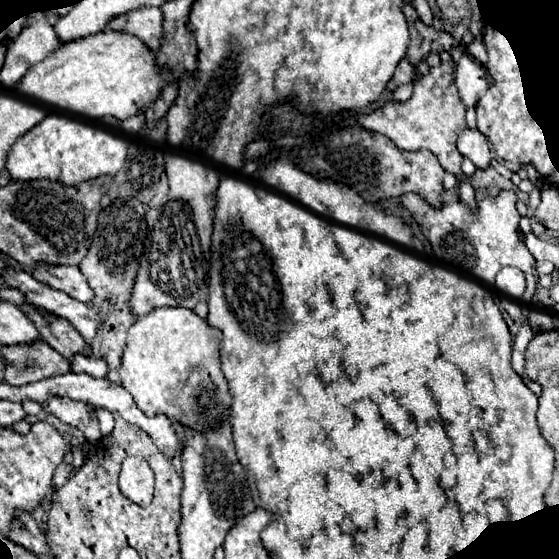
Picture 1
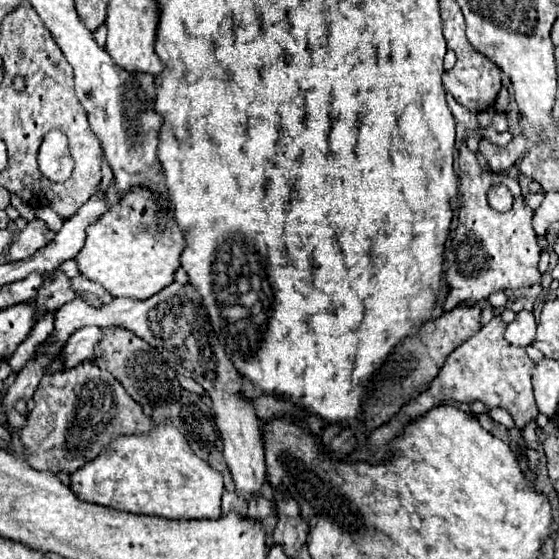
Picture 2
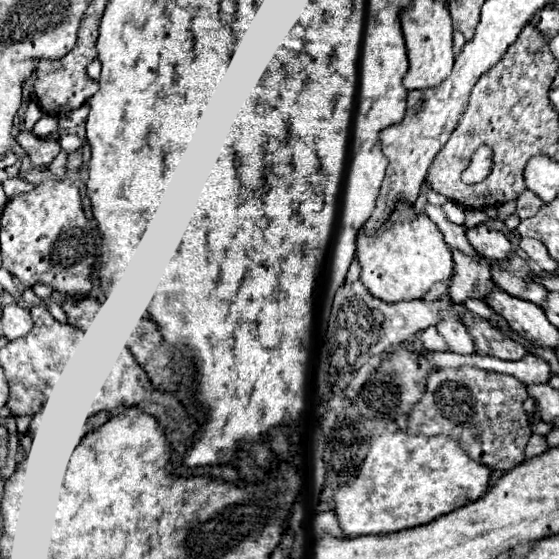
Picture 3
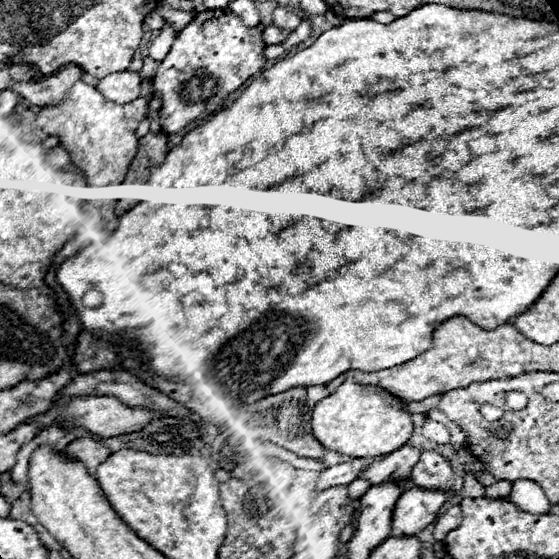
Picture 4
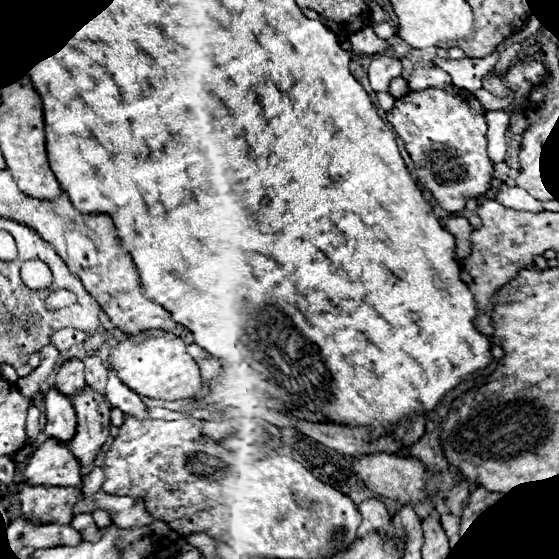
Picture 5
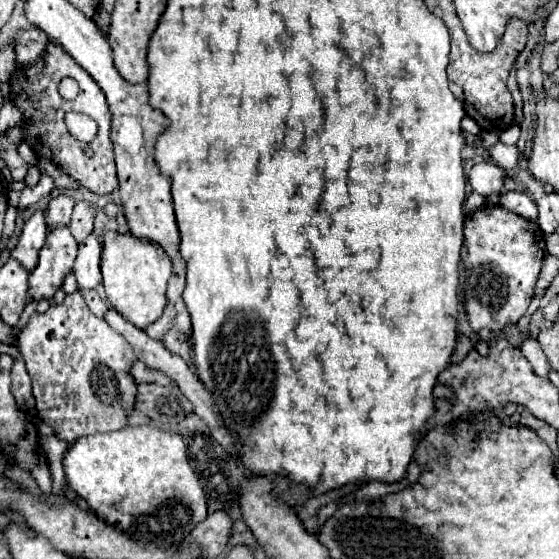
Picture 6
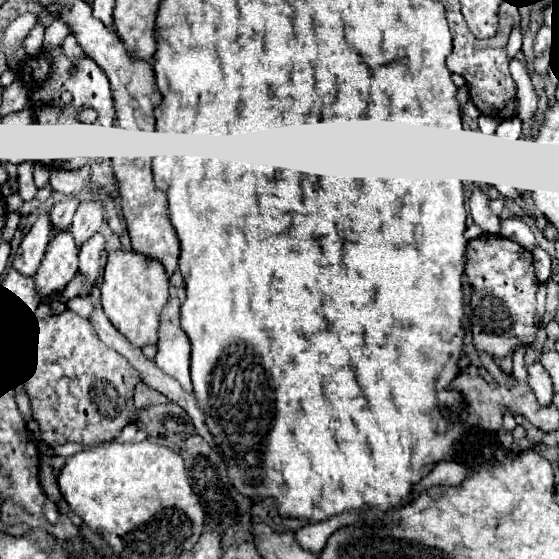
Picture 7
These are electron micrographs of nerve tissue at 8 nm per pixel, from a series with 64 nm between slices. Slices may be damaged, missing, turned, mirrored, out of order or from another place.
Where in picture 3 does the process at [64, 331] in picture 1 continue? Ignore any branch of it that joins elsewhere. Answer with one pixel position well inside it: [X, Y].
[471, 279]

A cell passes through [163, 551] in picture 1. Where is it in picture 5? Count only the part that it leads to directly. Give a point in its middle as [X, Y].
[2, 317]

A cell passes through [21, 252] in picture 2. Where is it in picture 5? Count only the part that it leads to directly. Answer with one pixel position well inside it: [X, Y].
[70, 378]

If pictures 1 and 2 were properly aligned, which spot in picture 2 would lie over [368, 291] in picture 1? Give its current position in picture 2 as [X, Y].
[347, 228]

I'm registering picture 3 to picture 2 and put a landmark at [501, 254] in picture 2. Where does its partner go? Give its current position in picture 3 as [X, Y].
[39, 237]

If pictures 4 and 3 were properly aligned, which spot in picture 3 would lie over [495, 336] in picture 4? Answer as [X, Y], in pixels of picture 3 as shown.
[413, 114]

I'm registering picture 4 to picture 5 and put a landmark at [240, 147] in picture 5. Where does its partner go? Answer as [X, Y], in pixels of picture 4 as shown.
[373, 168]

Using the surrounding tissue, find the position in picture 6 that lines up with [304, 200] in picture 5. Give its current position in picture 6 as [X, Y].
[348, 233]

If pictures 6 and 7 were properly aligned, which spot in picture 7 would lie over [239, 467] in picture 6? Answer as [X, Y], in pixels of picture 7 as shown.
[238, 479]

